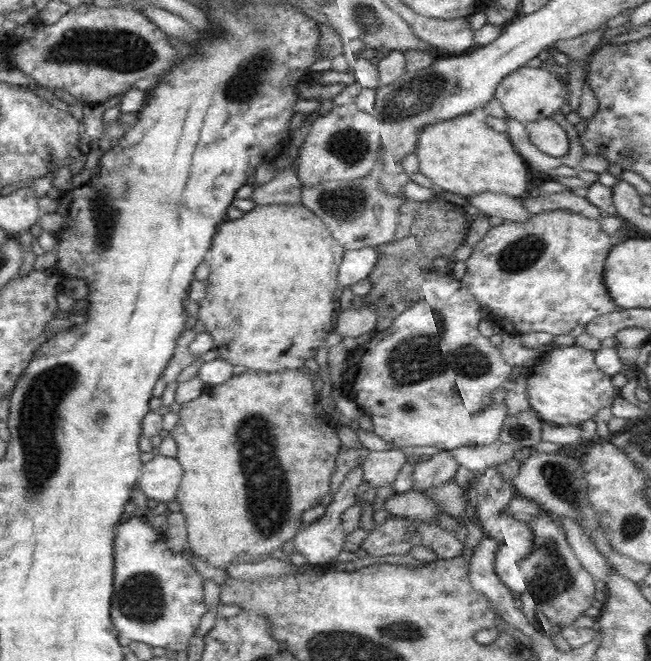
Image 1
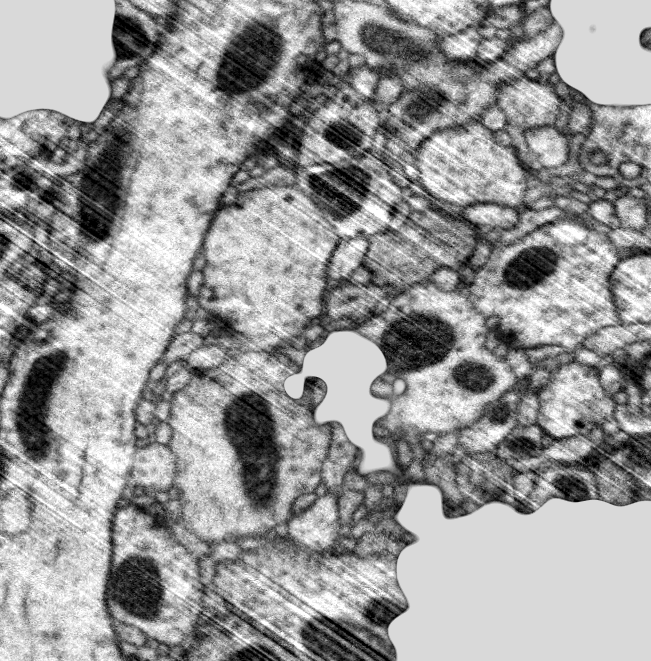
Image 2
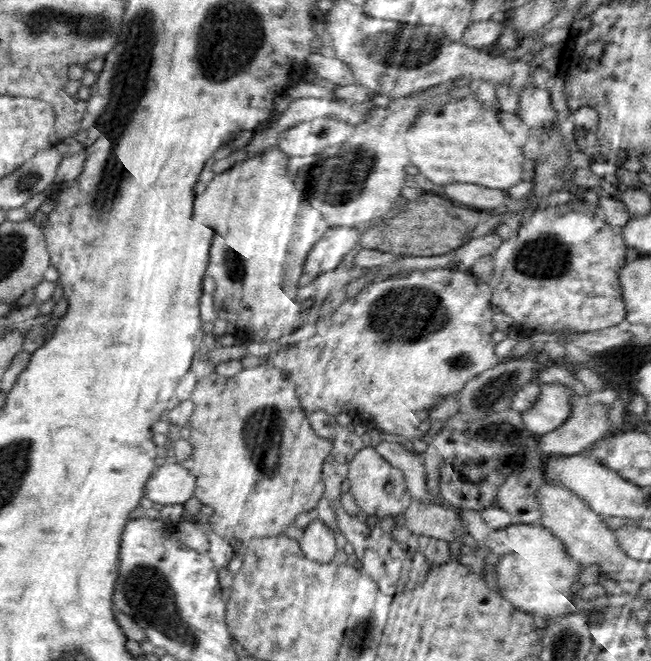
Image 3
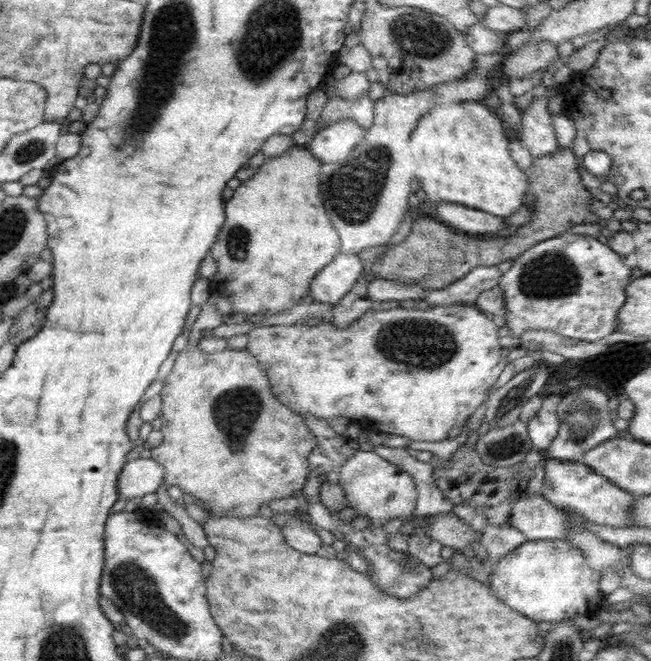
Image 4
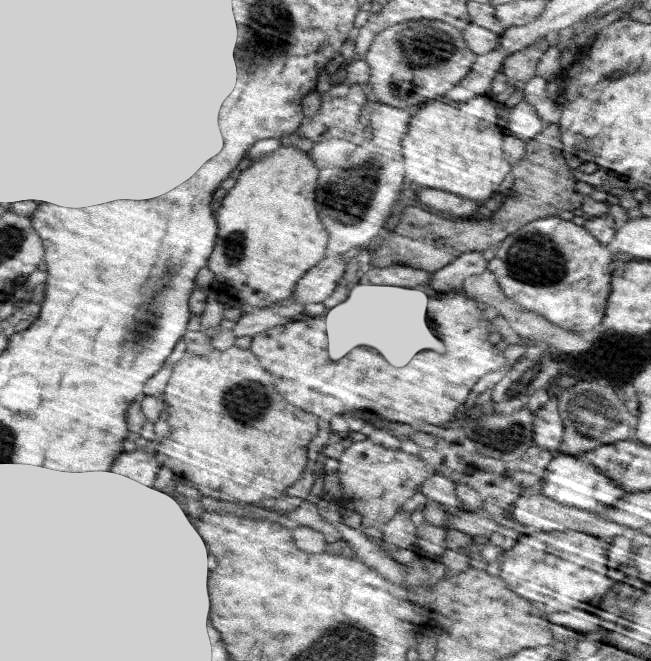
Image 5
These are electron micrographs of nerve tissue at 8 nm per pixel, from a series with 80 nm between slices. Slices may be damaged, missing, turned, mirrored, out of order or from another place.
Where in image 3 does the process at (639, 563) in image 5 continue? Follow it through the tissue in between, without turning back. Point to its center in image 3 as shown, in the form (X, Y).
(636, 543)

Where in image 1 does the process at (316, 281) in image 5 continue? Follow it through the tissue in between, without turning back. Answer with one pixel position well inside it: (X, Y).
(357, 264)

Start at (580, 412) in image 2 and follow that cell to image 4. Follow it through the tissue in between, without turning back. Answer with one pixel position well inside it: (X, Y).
(542, 429)

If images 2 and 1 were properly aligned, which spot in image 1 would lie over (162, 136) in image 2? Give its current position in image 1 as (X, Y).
(167, 150)

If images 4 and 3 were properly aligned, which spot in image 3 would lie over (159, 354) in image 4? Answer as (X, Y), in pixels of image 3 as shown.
(179, 370)

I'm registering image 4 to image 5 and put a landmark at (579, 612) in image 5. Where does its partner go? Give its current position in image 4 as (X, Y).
(576, 622)

